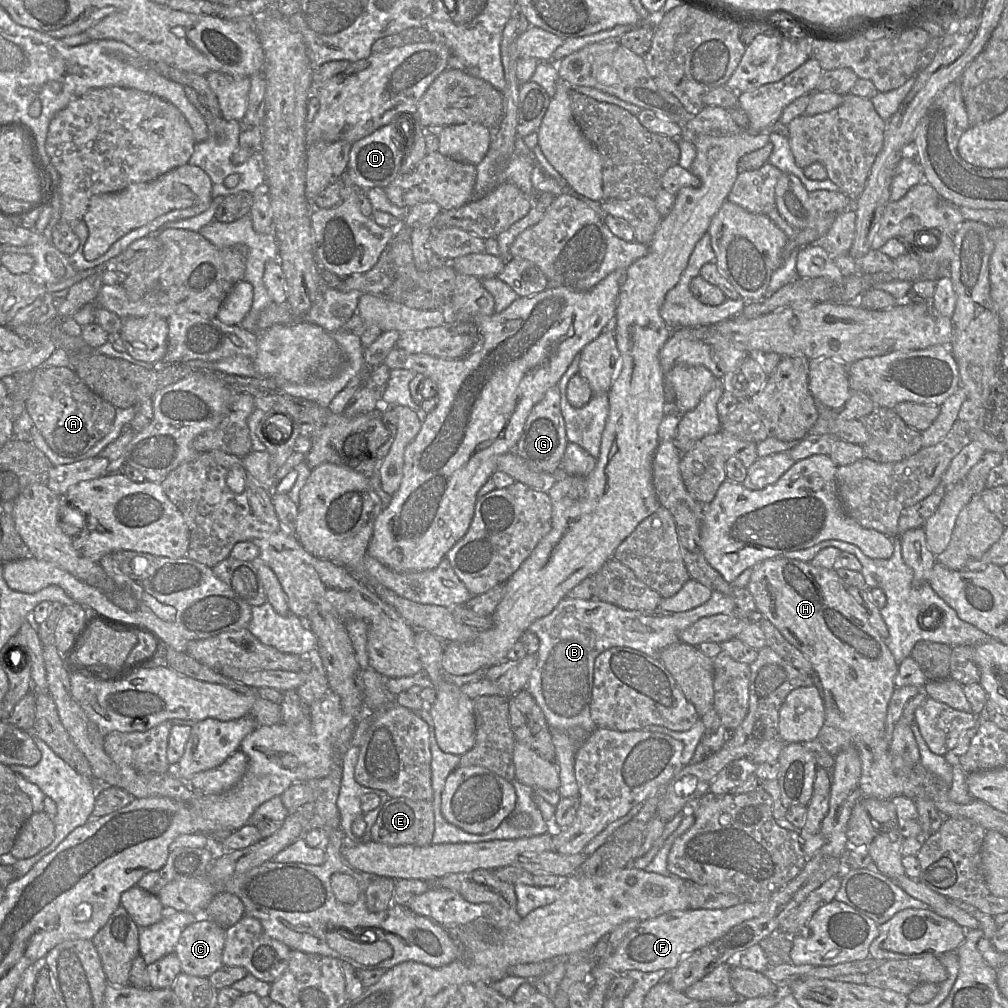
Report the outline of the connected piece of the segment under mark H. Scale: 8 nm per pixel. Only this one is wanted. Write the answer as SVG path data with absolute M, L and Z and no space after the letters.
M782 556L767 559L753 567L747 585L756 610L809 660L814 674L819 679L825 721L816 739L834 757L843 749L855 746L861 758L862 771L858 785L861 795L890 800L894 796L903 796L903 779L895 771L884 739L888 704L896 688L894 679L898 672L898 664L885 640L870 625L846 587L834 569L815 567L810 563Z

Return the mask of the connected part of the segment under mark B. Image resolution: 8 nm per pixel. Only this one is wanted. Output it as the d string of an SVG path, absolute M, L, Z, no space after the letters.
M712 591L711 597L704 604L685 612L671 612L659 608L652 611L626 610L597 599L565 597L548 615L529 625L528 630L538 637L539 649L536 654L537 664L526 688L542 709L552 730L555 763L560 778L557 792L560 797L579 794L574 772L575 755L579 747L568 736L567 731L573 727L581 727L592 733L597 728L590 713L596 657L612 647L627 647L650 657L658 657L664 648L680 642L679 633L699 619L735 613L734 595L725 595L718 591Z

